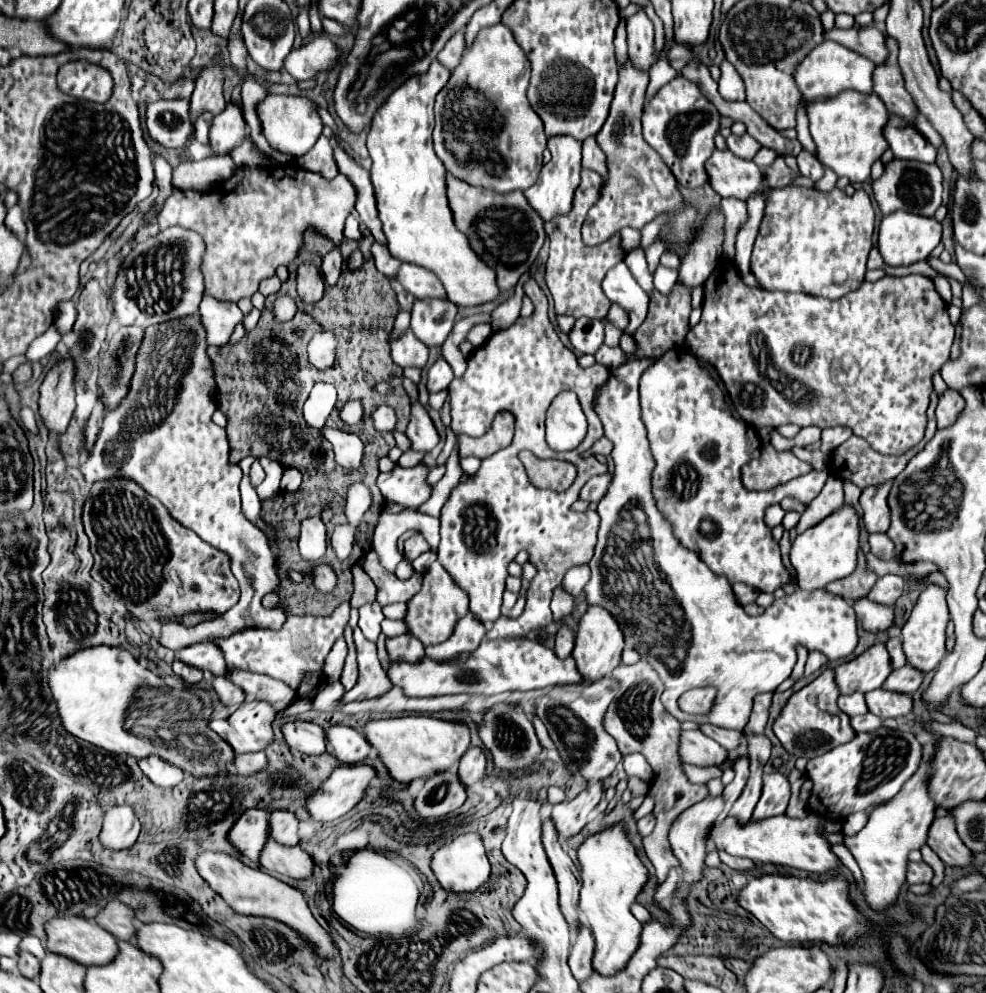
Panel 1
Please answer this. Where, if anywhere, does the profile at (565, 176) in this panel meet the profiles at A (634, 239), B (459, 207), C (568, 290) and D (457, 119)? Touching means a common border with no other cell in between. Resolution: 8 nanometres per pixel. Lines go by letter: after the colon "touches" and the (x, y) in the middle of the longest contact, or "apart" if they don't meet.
A: apart
B: touches (533, 208)
C: touches (572, 200)
D: touches (536, 179)

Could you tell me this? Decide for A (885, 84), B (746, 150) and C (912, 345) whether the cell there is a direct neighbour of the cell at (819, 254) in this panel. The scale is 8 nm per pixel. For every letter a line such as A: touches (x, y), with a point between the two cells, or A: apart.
A: apart
B: apart
C: touches (811, 294)

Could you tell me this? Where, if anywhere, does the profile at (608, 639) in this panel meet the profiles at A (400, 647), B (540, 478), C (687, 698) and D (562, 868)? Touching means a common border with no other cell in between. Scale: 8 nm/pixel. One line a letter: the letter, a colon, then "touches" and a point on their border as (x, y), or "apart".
A: apart
B: apart
C: apart
D: apart

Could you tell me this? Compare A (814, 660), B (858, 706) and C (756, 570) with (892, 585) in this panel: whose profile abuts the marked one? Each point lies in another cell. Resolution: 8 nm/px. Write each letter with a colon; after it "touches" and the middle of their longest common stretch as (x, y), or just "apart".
A: apart
B: apart
C: apart

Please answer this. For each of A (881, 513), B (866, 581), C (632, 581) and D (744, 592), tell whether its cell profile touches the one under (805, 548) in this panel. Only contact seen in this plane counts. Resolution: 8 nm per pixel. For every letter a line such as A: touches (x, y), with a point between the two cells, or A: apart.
A: touches (860, 517)
B: touches (845, 576)
C: touches (811, 590)
D: apart

